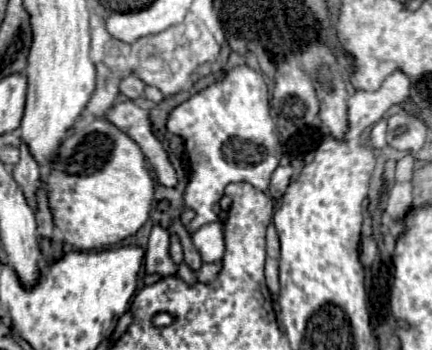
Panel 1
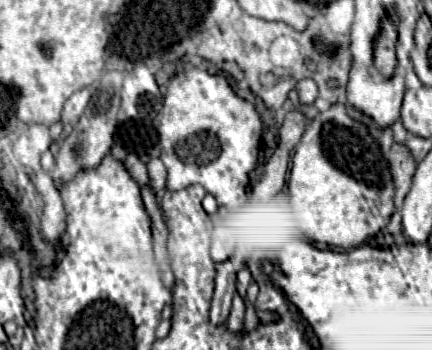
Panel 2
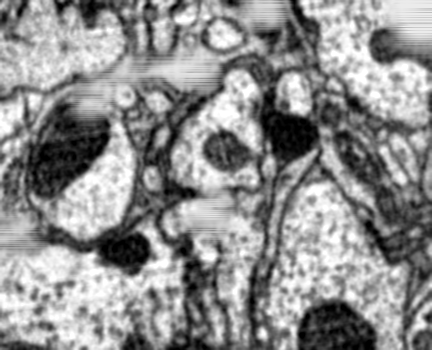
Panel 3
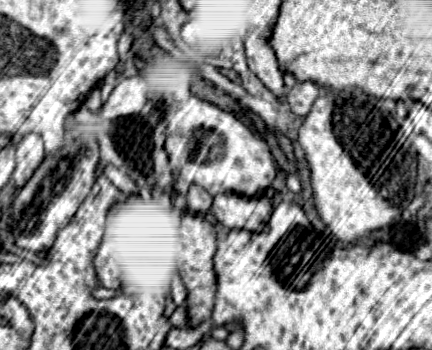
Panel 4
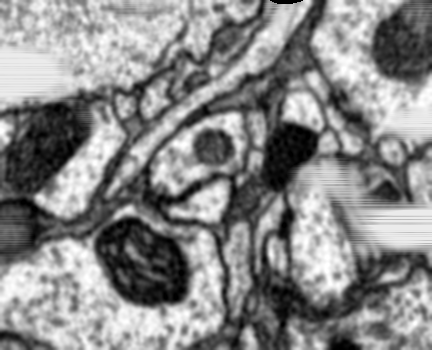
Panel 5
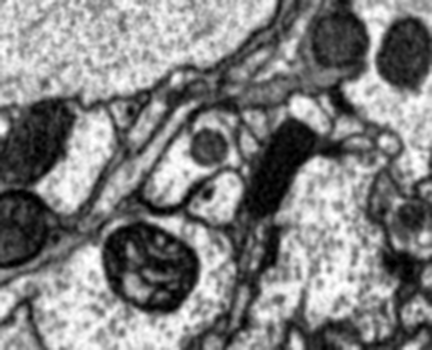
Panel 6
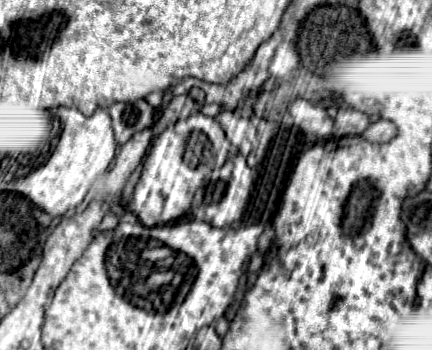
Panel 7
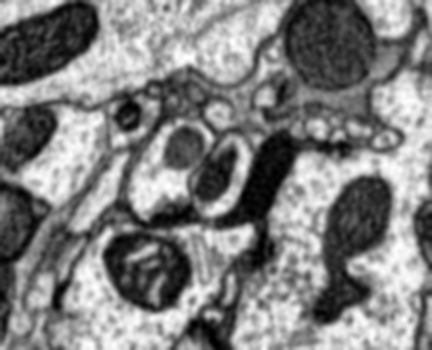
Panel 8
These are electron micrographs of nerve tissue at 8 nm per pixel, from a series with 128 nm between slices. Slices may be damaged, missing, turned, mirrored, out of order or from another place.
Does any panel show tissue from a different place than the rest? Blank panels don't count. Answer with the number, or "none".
none

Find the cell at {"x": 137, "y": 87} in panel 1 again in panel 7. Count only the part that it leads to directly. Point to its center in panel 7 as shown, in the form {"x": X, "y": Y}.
{"x": 128, "y": 118}

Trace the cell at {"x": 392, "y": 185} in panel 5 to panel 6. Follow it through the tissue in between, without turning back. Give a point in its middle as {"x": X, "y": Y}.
{"x": 405, "y": 217}

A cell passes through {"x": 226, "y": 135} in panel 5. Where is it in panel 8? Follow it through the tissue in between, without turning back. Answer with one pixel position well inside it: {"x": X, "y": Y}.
{"x": 157, "y": 187}

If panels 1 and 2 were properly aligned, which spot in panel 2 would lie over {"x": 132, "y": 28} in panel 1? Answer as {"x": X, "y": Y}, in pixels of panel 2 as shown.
{"x": 302, "y": 25}

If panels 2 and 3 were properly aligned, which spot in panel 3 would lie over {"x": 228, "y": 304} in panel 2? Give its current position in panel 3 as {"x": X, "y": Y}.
{"x": 203, "y": 304}

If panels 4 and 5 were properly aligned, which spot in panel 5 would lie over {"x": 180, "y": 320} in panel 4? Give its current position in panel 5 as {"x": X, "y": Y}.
{"x": 252, "y": 328}

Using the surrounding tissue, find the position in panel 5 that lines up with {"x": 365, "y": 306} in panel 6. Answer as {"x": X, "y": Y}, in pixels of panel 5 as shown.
{"x": 368, "y": 305}

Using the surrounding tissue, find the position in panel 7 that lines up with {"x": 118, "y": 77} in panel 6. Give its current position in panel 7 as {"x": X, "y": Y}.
{"x": 117, "y": 79}

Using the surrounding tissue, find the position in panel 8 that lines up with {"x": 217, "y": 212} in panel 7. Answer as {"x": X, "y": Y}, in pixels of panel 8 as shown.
{"x": 210, "y": 206}

